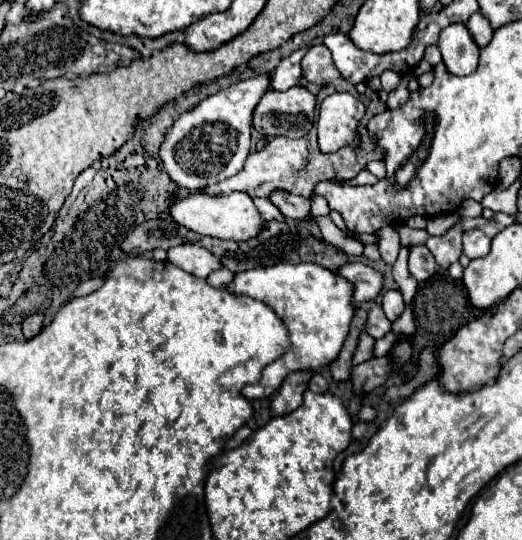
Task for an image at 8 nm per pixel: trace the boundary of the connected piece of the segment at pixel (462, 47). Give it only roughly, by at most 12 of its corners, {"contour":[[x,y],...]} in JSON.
{"contour":[[465,24],[447,26],[439,38],[451,74],[475,72],[479,48]]}

